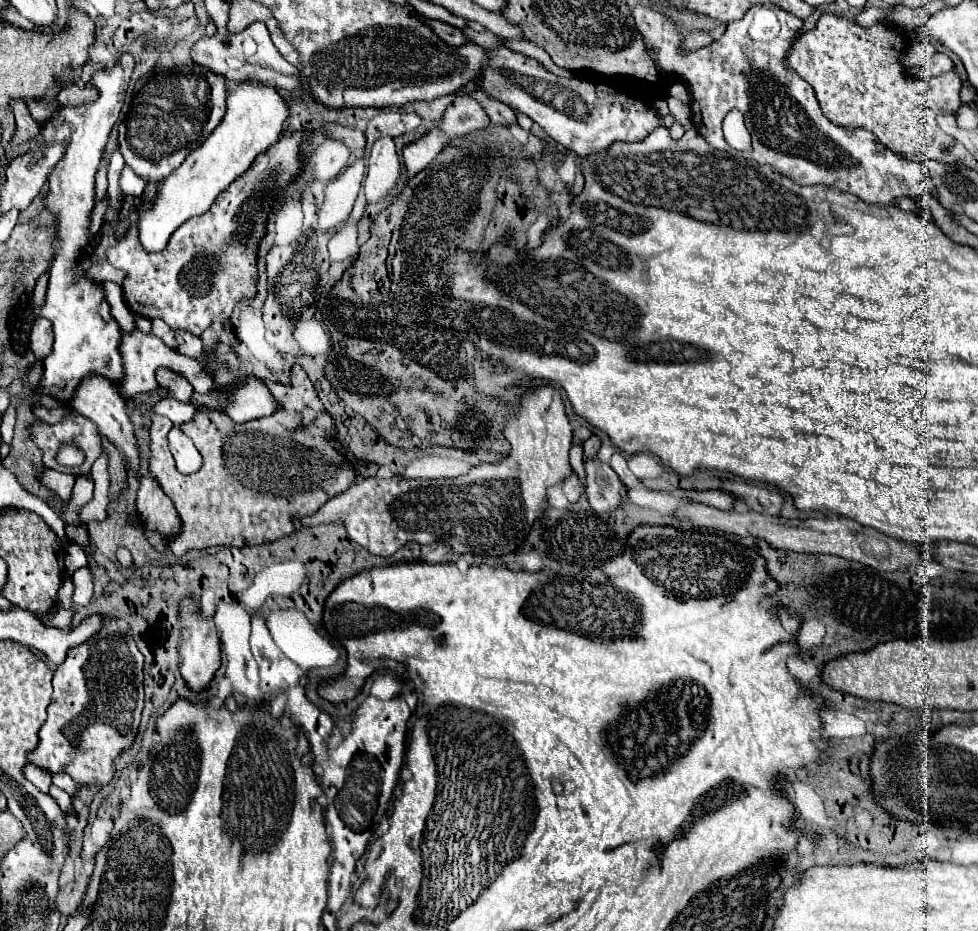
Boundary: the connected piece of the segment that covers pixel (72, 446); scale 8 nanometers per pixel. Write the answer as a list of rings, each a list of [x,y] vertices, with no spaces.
[[[66,443],[62,445],[62,449],[58,451],[58,463],[60,465],[68,465],[68,467],[78,467],[84,463],[84,451],[78,449],[76,443]]]

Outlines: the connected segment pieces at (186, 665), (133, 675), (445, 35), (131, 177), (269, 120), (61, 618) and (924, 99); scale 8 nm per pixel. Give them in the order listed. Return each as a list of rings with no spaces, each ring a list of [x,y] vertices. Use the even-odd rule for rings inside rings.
[[[184,599],[180,605],[180,623],[184,627],[184,631],[188,633],[188,637],[182,641],[180,645],[180,655],[182,655],[182,667],[180,673],[188,685],[188,689],[192,693],[200,693],[204,691],[204,687],[208,687],[216,675],[216,671],[220,669],[220,645],[218,645],[218,637],[216,637],[216,629],[214,629],[214,621],[208,619],[200,619],[196,603],[192,603],[190,599]]]
[[[112,619],[112,623],[106,629],[98,631],[86,643],[72,647],[68,651],[66,661],[54,671],[54,695],[48,707],[48,719],[38,731],[38,745],[28,753],[28,763],[52,775],[66,772],[82,787],[94,787],[94,783],[108,785],[116,771],[116,759],[134,745],[134,739],[138,735],[140,717],[144,709],[142,665],[144,657],[138,651],[126,621]]]
[[[426,19],[426,21],[434,27],[436,35],[438,35],[444,43],[448,43],[448,45],[452,45],[452,47],[460,47],[460,45],[464,45],[464,43],[470,43],[470,39],[464,35],[462,29],[456,29],[456,27],[452,27],[452,25],[448,25],[448,23],[442,23],[442,21],[430,21],[430,19]]]
[[[126,167],[122,177],[120,177],[120,187],[122,187],[124,195],[142,197],[142,193],[146,189],[146,181],[142,181],[138,175],[134,175],[134,171],[130,167]]]
[[[240,83],[236,91],[228,95],[226,115],[214,133],[194,149],[184,163],[174,169],[160,185],[156,199],[148,209],[138,215],[138,237],[142,247],[148,253],[162,251],[168,245],[170,235],[184,225],[192,217],[204,215],[214,199],[230,185],[236,177],[240,177],[252,161],[264,153],[270,145],[280,139],[282,125],[288,117],[288,107],[282,97],[274,91],[274,87],[262,83]]]
[[[68,609],[68,611],[56,611],[56,617],[44,617],[42,623],[50,625],[50,627],[60,627],[60,629],[72,629],[72,617],[74,617],[76,609]]]
[[[824,11],[816,27],[812,31],[802,33],[798,41],[792,43],[786,55],[786,65],[792,71],[796,71],[806,83],[812,85],[822,113],[834,125],[842,125],[848,129],[862,127],[874,133],[876,139],[882,145],[886,145],[892,153],[904,159],[914,159],[924,153],[928,143],[934,143],[934,137],[938,131],[936,117],[956,115],[958,109],[962,107],[962,99],[960,99],[962,81],[954,71],[942,73],[930,81],[910,79],[910,75],[906,73],[908,69],[900,65],[900,53],[904,53],[906,49],[908,49],[908,37],[904,35],[902,29],[896,29],[884,23],[876,23],[872,27],[860,27],[856,21]]]

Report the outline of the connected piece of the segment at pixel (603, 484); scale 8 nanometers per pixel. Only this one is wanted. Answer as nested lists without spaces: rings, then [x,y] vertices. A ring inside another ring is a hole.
[[[584,459],[584,467],[588,473],[586,495],[592,511],[606,515],[620,509],[624,485],[614,469],[610,465],[604,465],[600,459]]]

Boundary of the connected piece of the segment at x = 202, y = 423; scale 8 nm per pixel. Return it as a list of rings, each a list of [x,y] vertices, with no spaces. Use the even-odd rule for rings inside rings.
[[[294,365],[288,385],[264,383],[280,403],[280,411],[274,417],[238,425],[226,413],[198,411],[194,421],[180,427],[204,459],[202,469],[194,475],[182,475],[176,469],[168,449],[172,421],[166,417],[152,419],[150,475],[172,499],[182,519],[182,533],[168,543],[174,555],[180,557],[190,549],[214,545],[252,547],[274,543],[294,533],[294,519],[302,521],[314,515],[318,507],[344,493],[356,481],[358,473],[340,451],[336,425],[318,399],[306,371]]]

